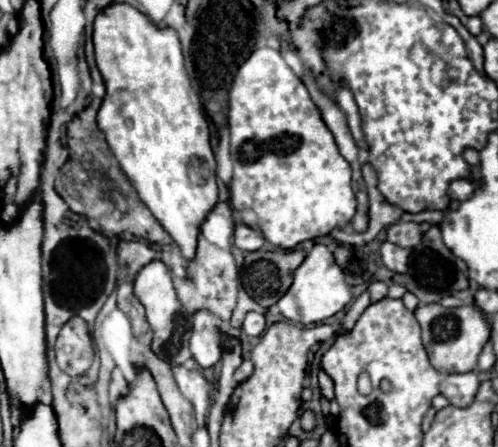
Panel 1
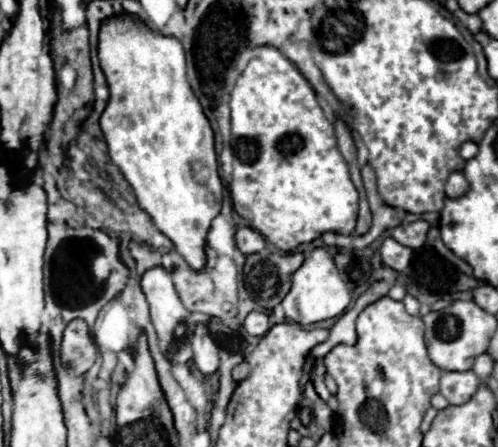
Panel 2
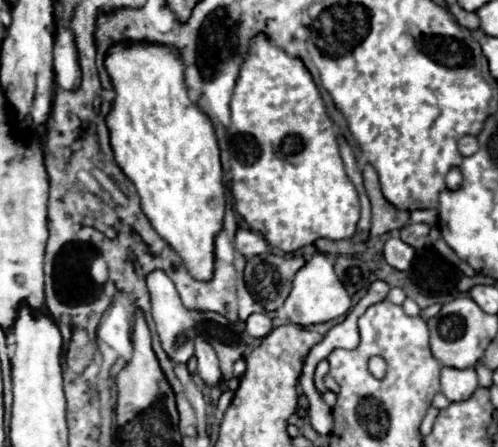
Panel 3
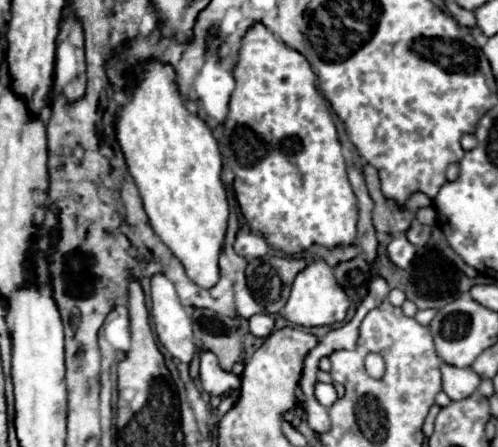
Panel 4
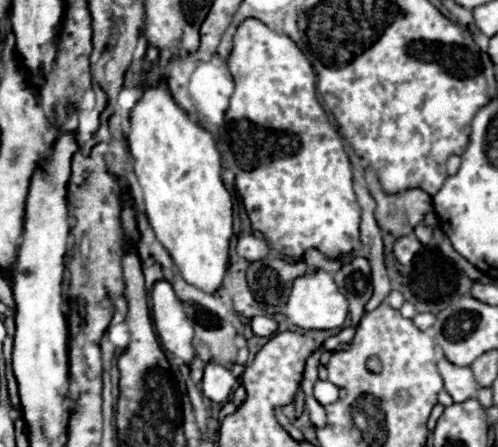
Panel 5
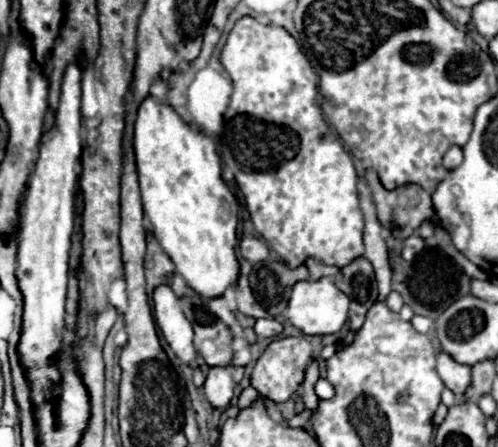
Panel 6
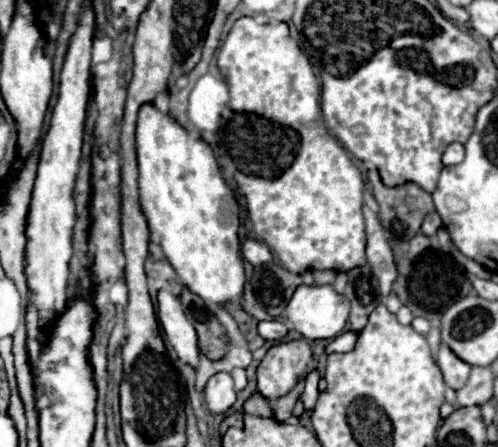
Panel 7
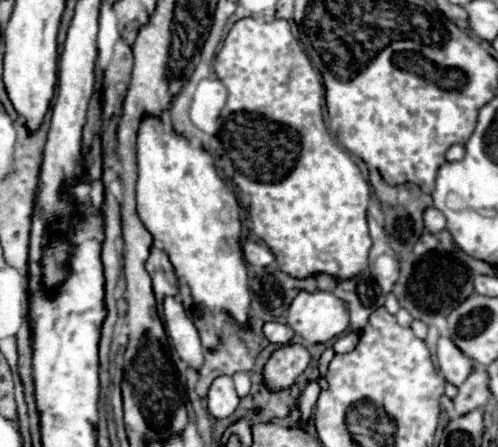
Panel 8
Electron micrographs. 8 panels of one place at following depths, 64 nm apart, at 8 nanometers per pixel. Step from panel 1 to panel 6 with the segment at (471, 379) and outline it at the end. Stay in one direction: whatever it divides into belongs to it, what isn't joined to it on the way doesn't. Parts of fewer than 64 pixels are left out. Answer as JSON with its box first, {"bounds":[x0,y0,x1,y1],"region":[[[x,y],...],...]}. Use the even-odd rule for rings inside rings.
{"bounds":[436,352,470,402],"region":[[[440,352],[436,370],[438,370],[444,386],[454,392],[456,400],[464,402],[464,392],[468,390],[468,384],[470,384],[470,368],[454,362],[446,352]]]}

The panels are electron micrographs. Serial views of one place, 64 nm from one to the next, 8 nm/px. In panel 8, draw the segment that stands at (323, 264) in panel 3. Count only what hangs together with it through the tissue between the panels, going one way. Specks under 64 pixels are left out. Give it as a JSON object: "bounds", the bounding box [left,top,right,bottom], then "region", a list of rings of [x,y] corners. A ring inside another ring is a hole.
{"bounds":[286,290,348,344],"region":[[[316,290],[316,292],[300,292],[290,308],[288,308],[288,316],[286,316],[286,322],[288,326],[300,334],[306,344],[322,344],[322,342],[328,342],[332,340],[334,336],[342,334],[346,328],[348,328],[348,306],[336,298],[332,292],[328,290]]]}

